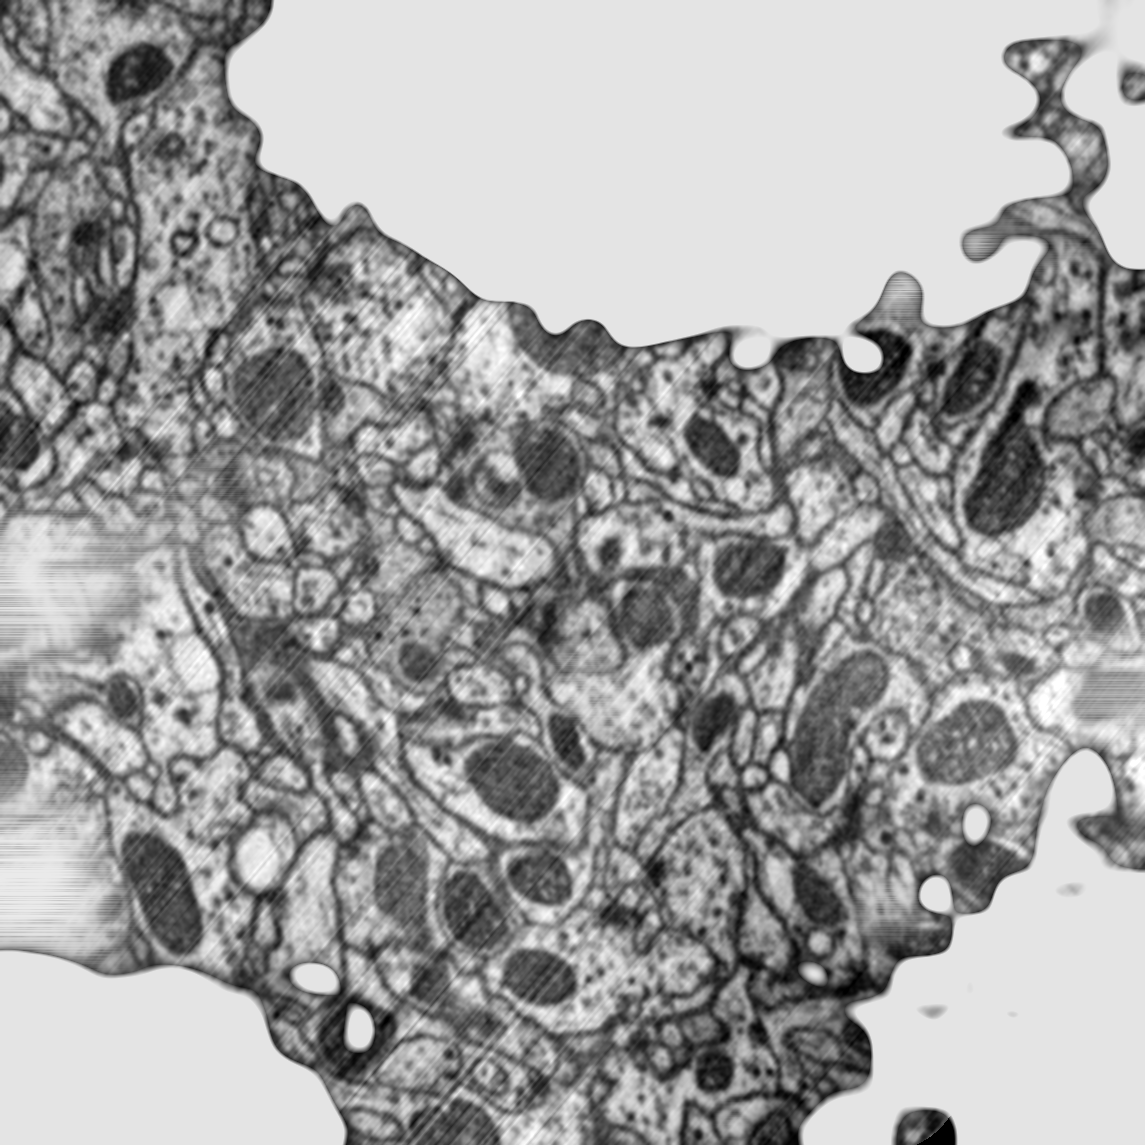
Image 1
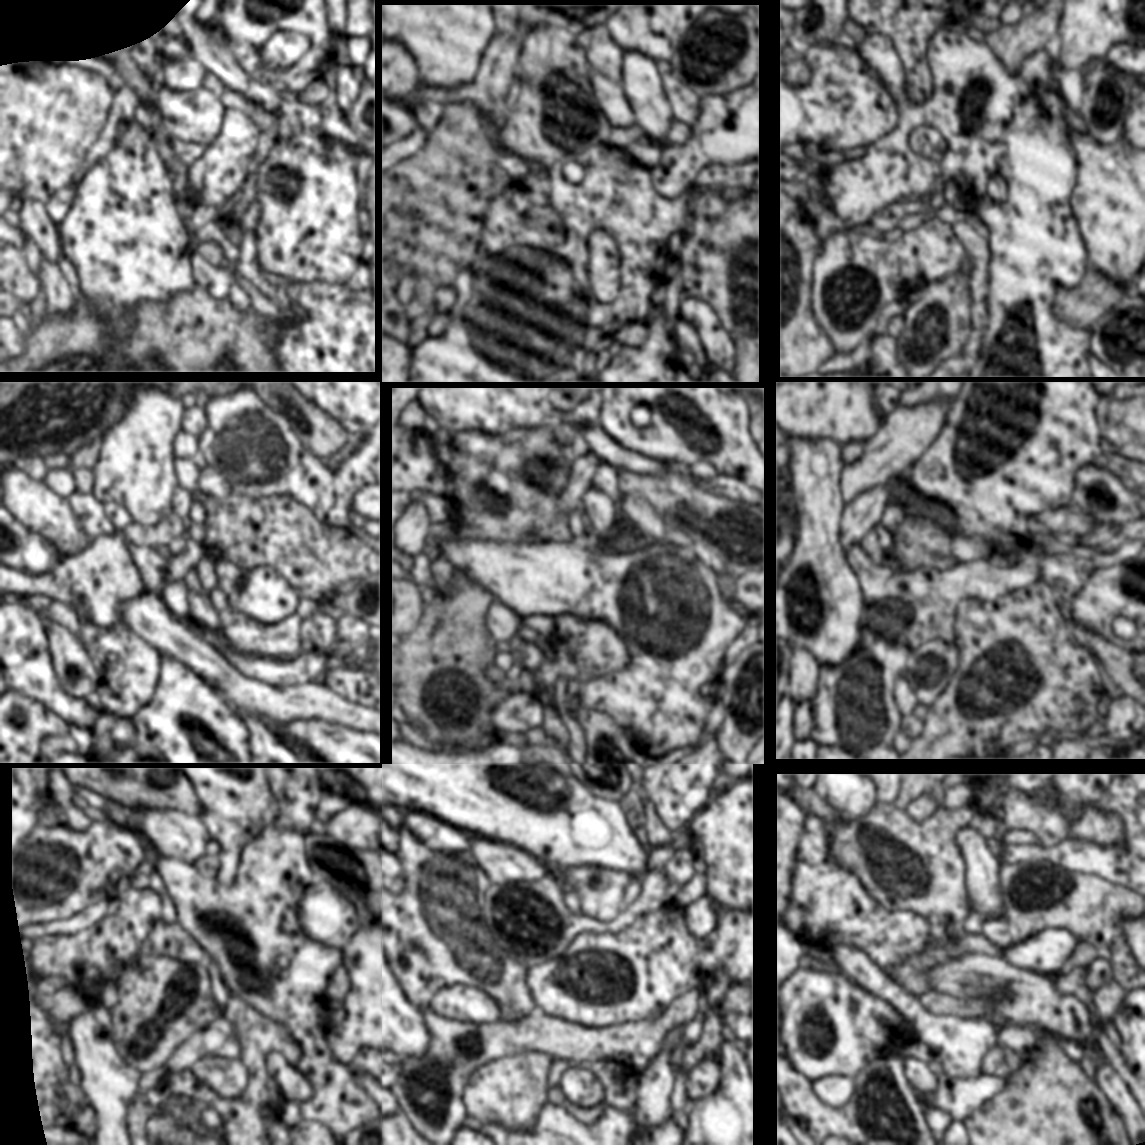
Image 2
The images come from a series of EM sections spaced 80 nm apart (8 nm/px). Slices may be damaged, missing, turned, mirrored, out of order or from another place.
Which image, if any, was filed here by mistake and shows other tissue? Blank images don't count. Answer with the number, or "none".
none

